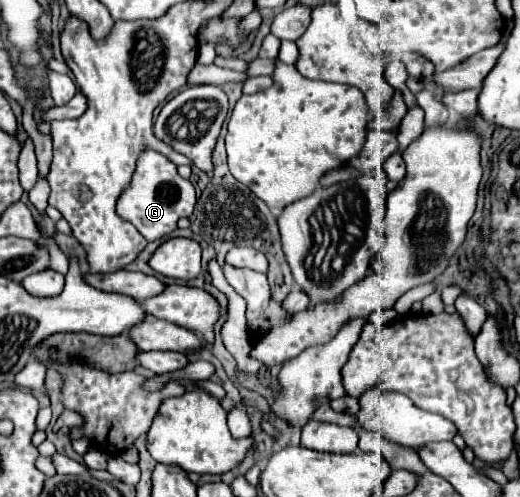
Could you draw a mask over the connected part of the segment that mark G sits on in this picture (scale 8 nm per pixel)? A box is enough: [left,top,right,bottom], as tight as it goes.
[118,151,196,241]

